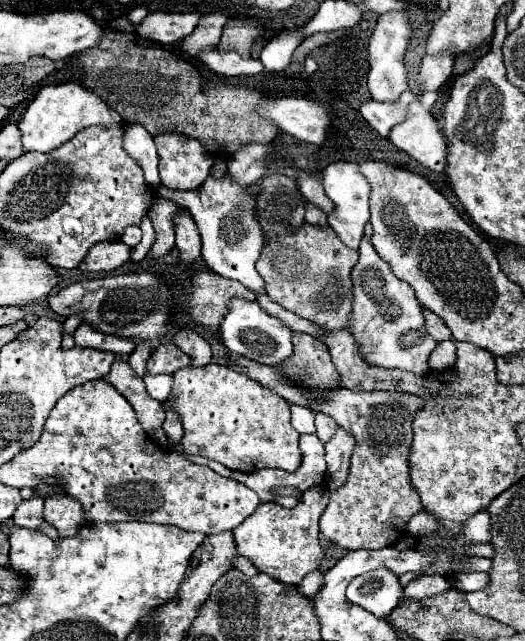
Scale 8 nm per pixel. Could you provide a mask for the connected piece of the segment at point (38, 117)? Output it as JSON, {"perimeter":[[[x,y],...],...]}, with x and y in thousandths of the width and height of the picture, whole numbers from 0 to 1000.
{"perimeter":[[[116,129],[116,133],[82,136],[70,145],[67,158],[51,167],[51,173],[32,198],[40,204],[40,220],[44,220],[48,239],[55,239],[55,236],[93,239],[173,195],[211,198],[211,195],[227,195],[227,189],[230,189],[230,183],[215,170],[208,170],[200,164],[200,158],[189,154],[177,142],[154,136],[150,129]]]}

